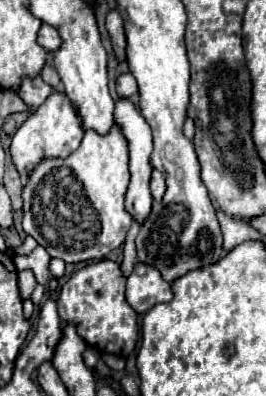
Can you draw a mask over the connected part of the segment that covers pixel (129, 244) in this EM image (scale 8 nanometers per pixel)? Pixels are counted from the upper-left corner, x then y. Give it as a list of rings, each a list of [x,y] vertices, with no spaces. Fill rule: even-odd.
[[[133,222],[131,228],[129,228],[129,234],[125,238],[125,244],[123,244],[123,262],[121,262],[121,274],[127,278],[131,272],[133,272],[133,266],[137,262],[137,254],[135,254],[135,238],[137,238],[137,232],[139,232],[139,224]]]

